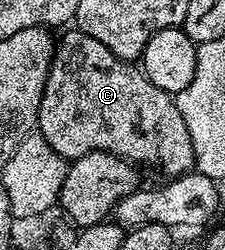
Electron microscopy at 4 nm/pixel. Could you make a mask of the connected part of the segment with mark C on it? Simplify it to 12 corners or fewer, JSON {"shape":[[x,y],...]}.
{"shape":[[71,28],[37,129],[168,178],[195,167],[175,99]]}

